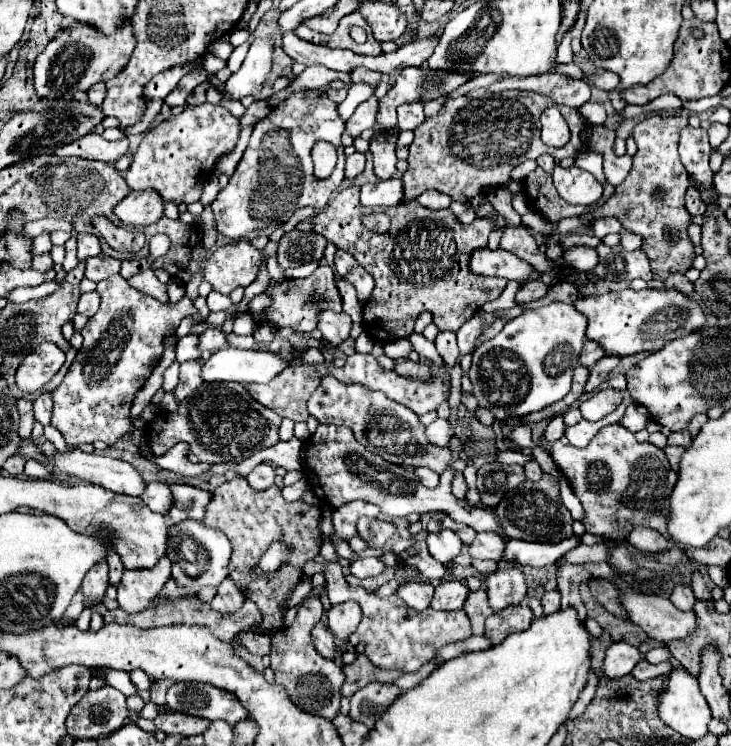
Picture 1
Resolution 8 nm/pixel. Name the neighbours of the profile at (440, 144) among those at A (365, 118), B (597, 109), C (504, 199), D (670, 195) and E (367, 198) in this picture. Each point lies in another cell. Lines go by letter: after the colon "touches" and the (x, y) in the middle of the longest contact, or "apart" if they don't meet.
A: apart
B: touches (593, 124)
C: touches (492, 187)
D: touches (627, 174)
E: touches (403, 187)

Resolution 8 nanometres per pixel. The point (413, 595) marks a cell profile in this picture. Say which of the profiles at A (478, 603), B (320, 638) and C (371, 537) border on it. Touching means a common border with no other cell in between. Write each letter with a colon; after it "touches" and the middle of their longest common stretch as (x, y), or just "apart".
A: apart
B: apart
C: apart

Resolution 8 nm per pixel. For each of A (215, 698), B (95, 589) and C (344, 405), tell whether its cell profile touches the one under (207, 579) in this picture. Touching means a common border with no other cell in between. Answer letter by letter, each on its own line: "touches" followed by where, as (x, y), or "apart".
A: apart
B: apart
C: apart

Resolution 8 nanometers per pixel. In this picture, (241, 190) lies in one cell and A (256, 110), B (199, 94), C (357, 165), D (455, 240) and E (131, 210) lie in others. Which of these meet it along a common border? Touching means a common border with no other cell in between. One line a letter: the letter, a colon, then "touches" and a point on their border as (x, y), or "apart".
A: touches (262, 117)
B: apart
C: touches (344, 167)
D: touches (324, 205)
E: apart

